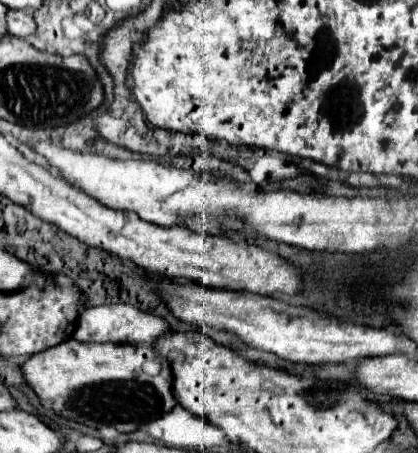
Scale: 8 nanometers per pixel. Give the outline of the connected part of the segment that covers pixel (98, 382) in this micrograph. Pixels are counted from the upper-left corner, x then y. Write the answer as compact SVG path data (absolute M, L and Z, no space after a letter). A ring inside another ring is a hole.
M69 338L67 342L61 342L53 348L47 348L45 352L35 354L31 360L23 364L25 378L29 386L35 390L35 394L41 400L53 400L53 410L61 414L63 418L71 418L77 422L83 422L93 428L101 426L113 426L119 432L135 432L143 424L153 422L161 418L163 414L171 412L177 406L177 400L173 398L171 384L173 384L173 370L167 366L167 358L159 356L149 344L113 344L113 342L79 342L75 338ZM145 360L159 360L161 372L155 376L149 376L143 372Z

